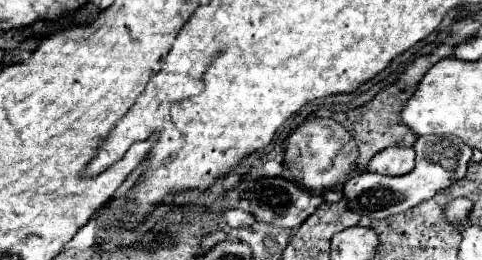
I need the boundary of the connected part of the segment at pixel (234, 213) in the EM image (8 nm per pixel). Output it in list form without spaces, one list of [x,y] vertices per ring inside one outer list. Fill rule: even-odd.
[[[232,209],[232,211],[224,211],[224,219],[232,225],[232,227],[244,227],[244,225],[252,225],[256,219],[252,213],[244,211],[244,209]]]

